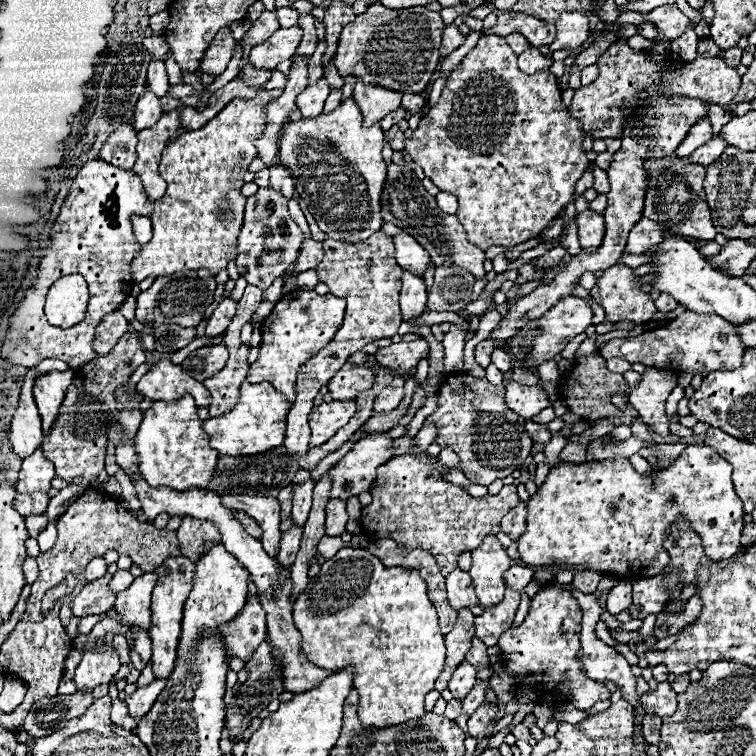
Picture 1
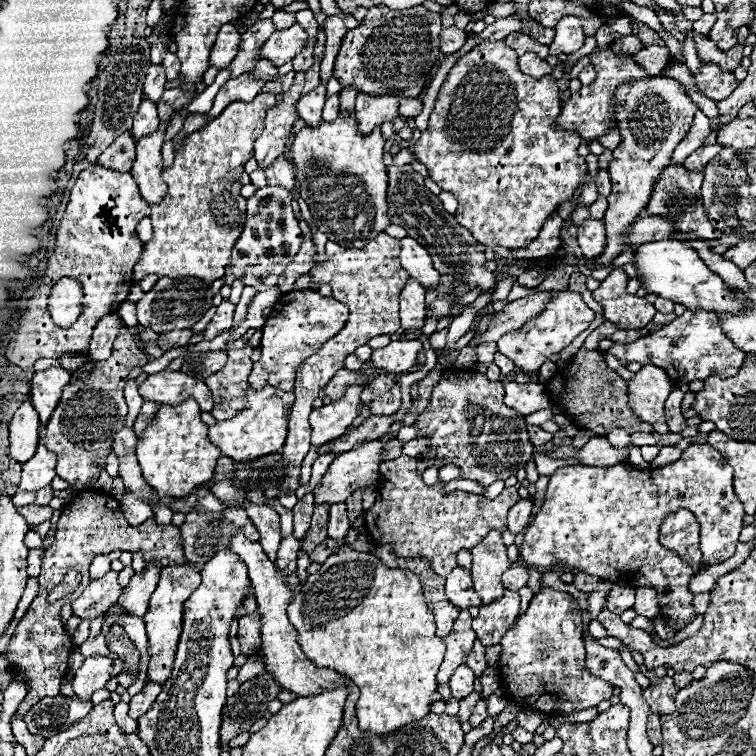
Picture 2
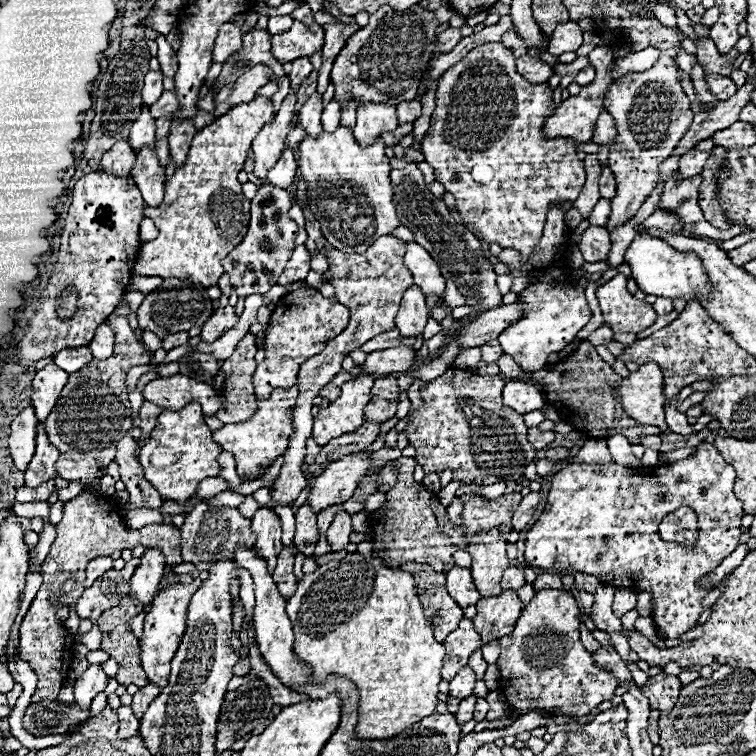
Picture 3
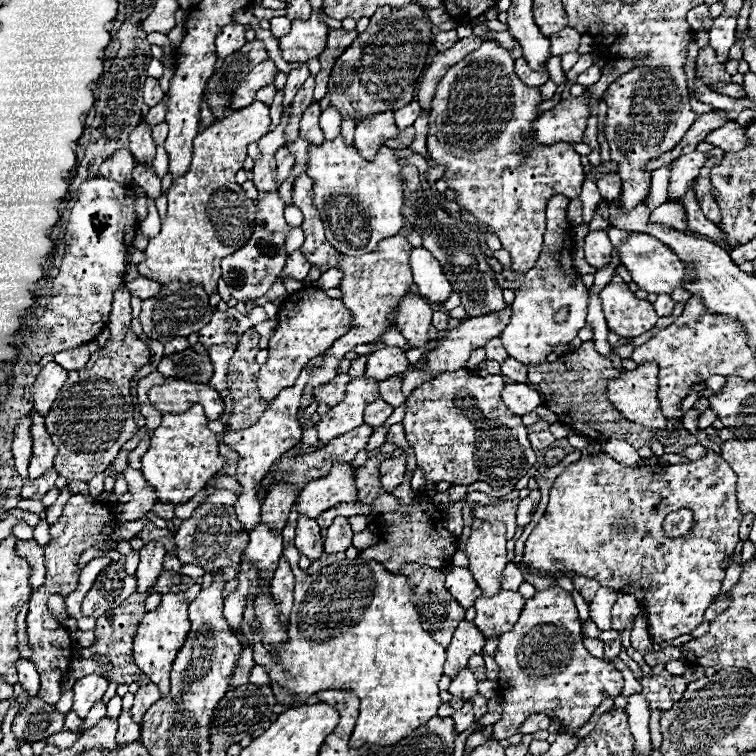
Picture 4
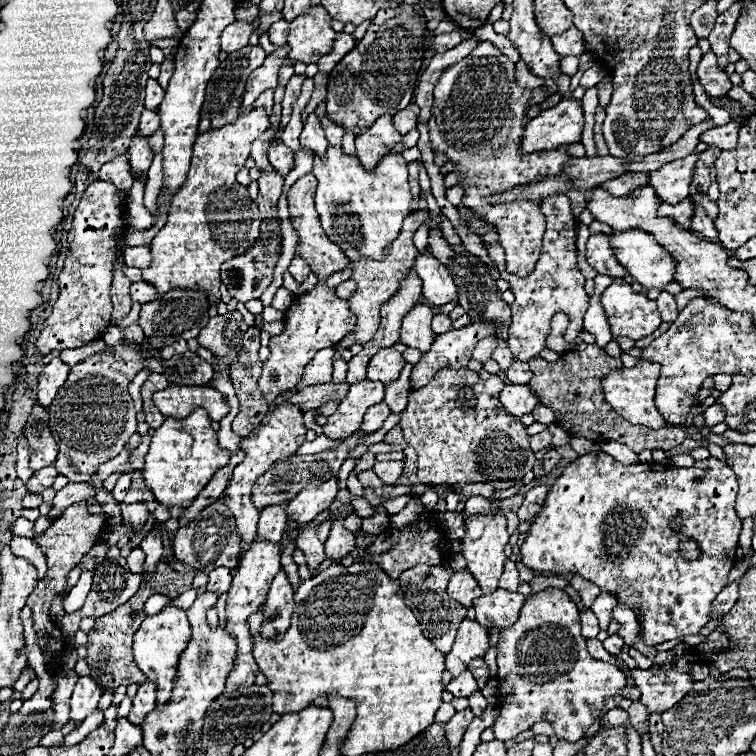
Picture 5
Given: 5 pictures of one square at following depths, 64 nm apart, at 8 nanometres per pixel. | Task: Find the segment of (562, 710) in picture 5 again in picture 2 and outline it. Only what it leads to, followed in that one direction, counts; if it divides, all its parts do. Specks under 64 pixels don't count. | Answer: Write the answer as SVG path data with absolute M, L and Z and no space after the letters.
M542 588L534 594L528 610L520 616L502 640L500 672L502 686L510 702L540 712L578 712L612 698L612 684L592 678L584 666L586 650L582 642L582 610L572 594Z

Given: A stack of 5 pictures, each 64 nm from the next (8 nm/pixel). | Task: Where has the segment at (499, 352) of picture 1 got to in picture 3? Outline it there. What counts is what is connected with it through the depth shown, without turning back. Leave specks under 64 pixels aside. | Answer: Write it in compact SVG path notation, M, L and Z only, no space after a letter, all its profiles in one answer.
M502 354L498 358L498 366L500 366L500 372L506 376L506 378L520 378L522 370L520 366L516 366L516 362L512 362L512 358L508 358L506 354Z

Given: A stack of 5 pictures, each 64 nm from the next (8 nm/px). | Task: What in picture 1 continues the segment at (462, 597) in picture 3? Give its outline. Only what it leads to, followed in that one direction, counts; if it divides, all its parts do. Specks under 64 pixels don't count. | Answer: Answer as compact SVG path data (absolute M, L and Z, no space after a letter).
M456 568L446 576L446 592L448 592L448 602L454 610L460 608L472 608L478 606L478 598L474 594L472 578L468 572Z

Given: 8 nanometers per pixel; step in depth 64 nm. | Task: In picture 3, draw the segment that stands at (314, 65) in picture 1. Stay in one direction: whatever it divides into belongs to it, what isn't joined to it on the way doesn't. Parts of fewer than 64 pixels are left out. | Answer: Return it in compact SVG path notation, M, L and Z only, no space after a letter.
M312 70L304 80L302 80L302 86L300 86L300 90L298 90L298 94L296 94L296 98L298 98L298 104L296 104L296 112L302 108L302 104L316 92L316 82L318 80L318 72L316 70Z

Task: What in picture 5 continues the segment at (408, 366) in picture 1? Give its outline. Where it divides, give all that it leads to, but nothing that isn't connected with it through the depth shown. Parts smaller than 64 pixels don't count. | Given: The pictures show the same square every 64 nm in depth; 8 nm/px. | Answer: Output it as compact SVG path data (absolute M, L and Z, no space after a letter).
M394 348L378 350L368 364L368 378L380 378L380 382L392 382L400 376L406 360Z

